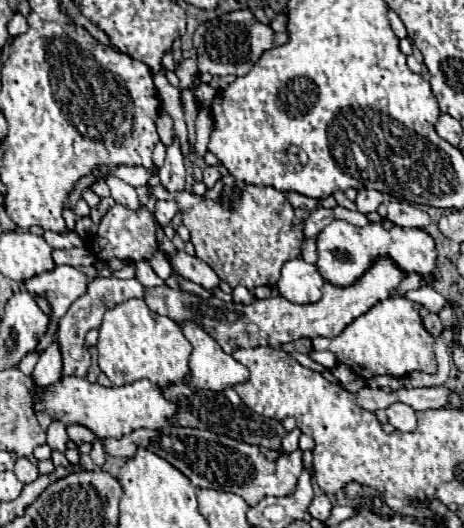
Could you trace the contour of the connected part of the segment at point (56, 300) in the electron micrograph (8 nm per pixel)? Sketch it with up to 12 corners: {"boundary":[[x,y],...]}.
{"boundary":[[56,266],[22,286],[44,296],[60,320],[86,294],[88,278]]}

